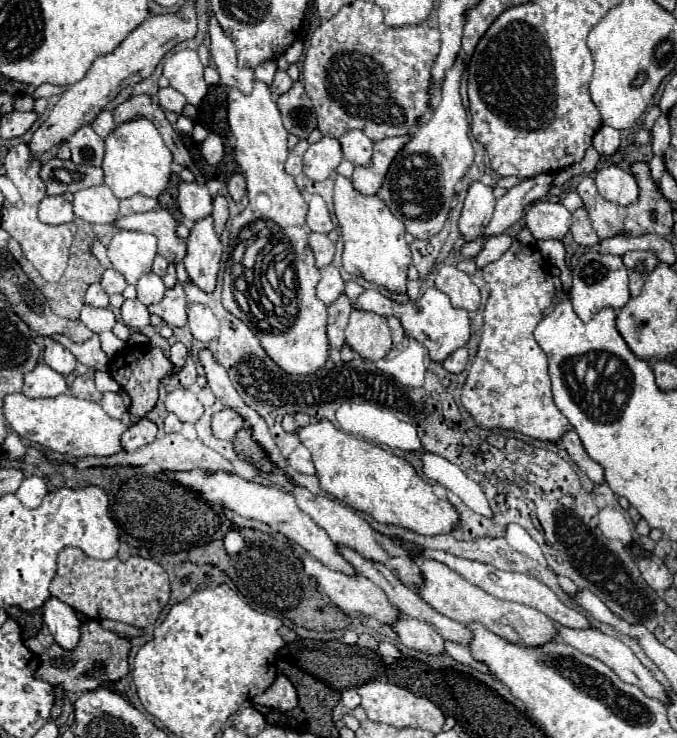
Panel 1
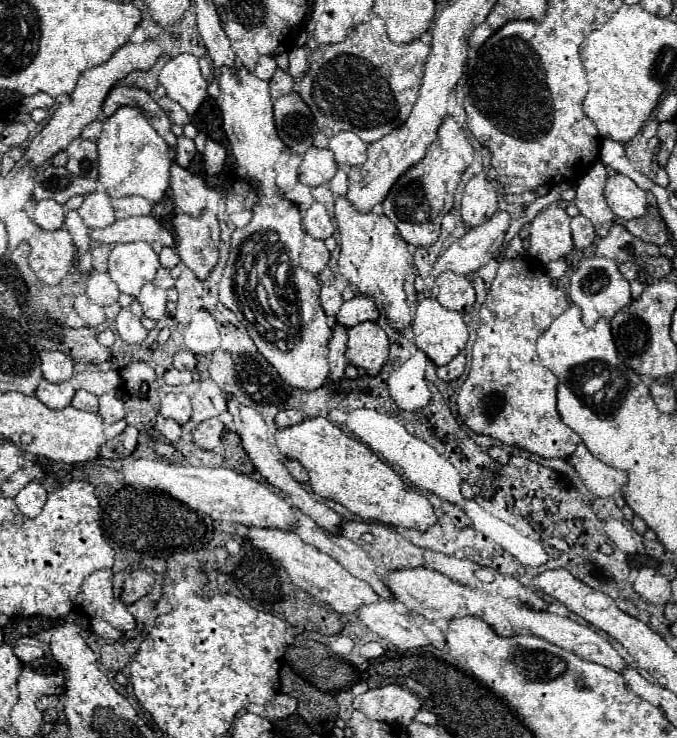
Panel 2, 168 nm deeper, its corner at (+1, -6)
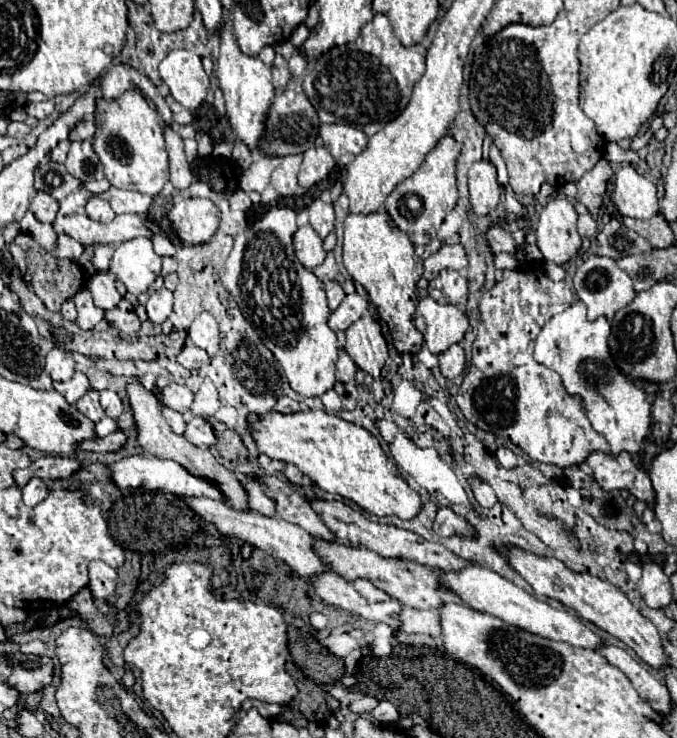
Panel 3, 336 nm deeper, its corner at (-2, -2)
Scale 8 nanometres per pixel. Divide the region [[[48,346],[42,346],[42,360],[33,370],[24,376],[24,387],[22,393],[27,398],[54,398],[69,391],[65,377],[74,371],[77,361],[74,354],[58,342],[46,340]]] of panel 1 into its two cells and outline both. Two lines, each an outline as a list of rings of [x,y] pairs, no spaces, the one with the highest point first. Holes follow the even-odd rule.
[[[46,340],[48,346],[42,346],[42,362],[50,366],[52,370],[55,370],[59,374],[63,374],[65,377],[74,371],[77,361],[74,354],[67,348],[64,348],[62,344],[58,342]]]
[[[42,361],[24,376],[22,393],[27,398],[54,398],[69,391],[65,376]]]

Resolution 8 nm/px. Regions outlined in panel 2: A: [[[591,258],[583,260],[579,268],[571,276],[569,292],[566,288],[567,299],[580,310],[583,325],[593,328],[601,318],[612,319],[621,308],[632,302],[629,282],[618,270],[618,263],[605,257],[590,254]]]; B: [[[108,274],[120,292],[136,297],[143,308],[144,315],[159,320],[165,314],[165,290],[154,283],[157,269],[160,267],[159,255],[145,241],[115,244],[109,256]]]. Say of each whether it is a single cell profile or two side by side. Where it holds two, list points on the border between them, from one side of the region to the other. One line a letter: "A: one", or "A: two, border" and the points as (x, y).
A: one
B: two, border (153, 281), (147, 282), (139, 290), (138, 297)

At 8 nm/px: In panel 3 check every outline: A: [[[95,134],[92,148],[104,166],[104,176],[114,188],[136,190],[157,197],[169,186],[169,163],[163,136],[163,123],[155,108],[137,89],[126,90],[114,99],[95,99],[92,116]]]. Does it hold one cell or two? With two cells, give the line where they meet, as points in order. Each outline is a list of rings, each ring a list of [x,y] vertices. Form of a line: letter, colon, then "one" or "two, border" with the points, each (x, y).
A: one

